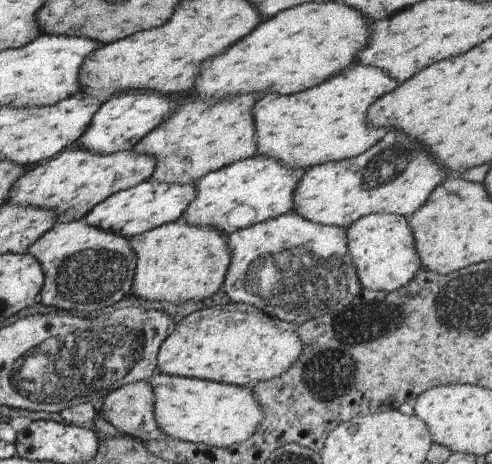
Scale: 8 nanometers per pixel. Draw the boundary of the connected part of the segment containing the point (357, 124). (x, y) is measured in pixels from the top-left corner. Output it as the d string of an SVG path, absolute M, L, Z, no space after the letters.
M349 64L342 71L330 76L317 86L296 92L292 95L265 93L253 106L251 114L256 132L256 153L253 157L269 157L290 169L305 170L312 166L351 158L365 152L390 129L374 127L366 123L367 107L399 83L375 67L362 67Z

